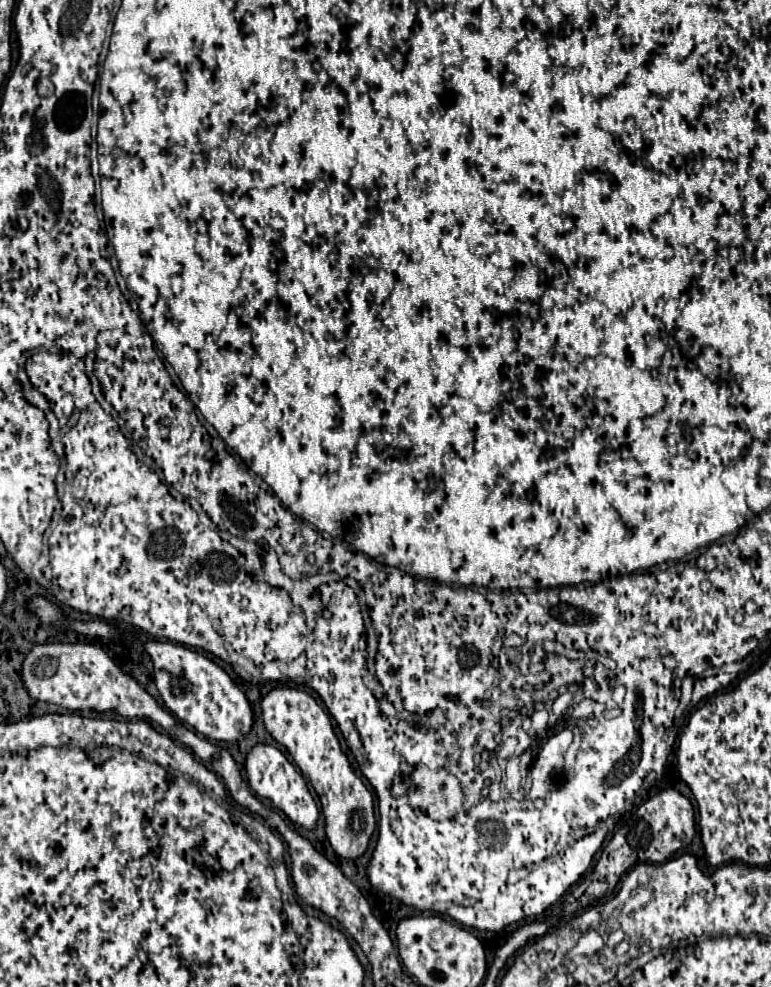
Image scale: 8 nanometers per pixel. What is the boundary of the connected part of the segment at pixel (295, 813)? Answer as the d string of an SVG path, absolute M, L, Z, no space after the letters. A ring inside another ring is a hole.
M258 743L254 745L248 755L246 755L246 777L250 783L250 789L258 795L268 799L274 807L278 807L292 823L314 831L316 823L318 823L318 805L314 801L314 797L308 791L306 779L302 777L302 773L286 759L286 755L272 745L264 745Z

